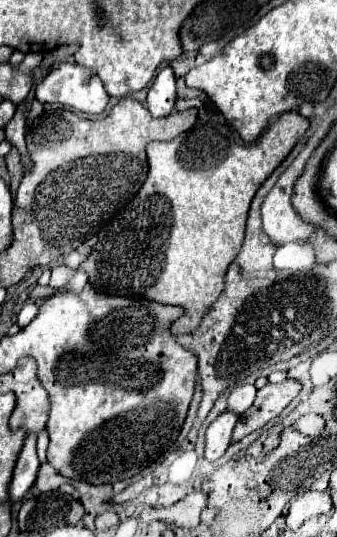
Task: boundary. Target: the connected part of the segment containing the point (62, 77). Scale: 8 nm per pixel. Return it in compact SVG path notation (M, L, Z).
M60 63L36 85L36 99L40 103L62 103L82 113L100 115L110 97L92 69L76 63Z

